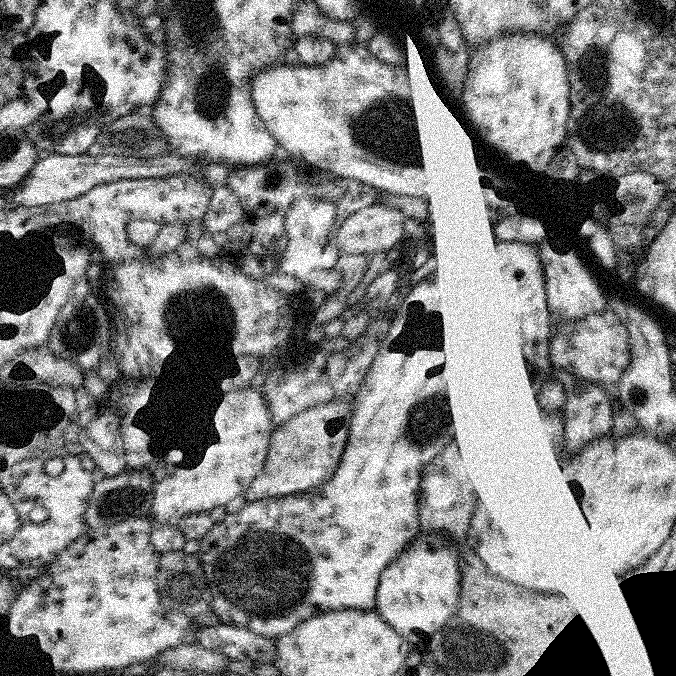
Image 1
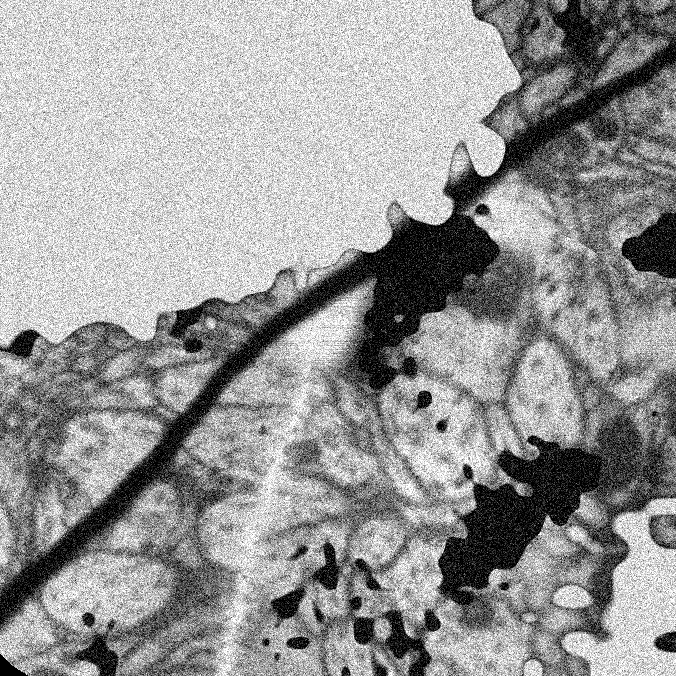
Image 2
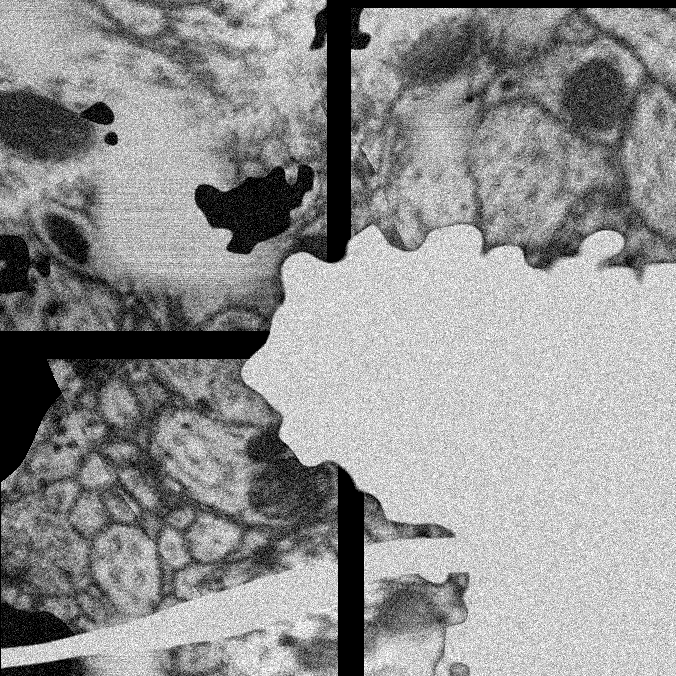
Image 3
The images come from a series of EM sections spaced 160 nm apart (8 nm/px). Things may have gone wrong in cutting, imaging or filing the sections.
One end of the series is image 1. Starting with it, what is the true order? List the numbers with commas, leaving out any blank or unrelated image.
1, 3, 2

